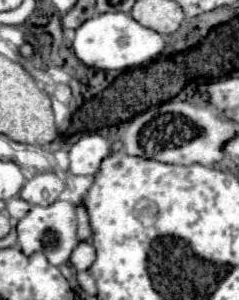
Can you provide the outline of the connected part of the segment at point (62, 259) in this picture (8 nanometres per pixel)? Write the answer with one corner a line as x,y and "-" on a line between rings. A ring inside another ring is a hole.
56,201
48,207
36,205
28,211
28,215
24,219
20,219
20,223
16,227
18,229
18,243
20,243
20,249
22,249
24,255
32,255
32,253
40,251
40,253
46,255
50,265
58,267
62,263
68,263
70,253
78,245
76,227
78,227
78,221
76,221
76,211
74,211
72,203

